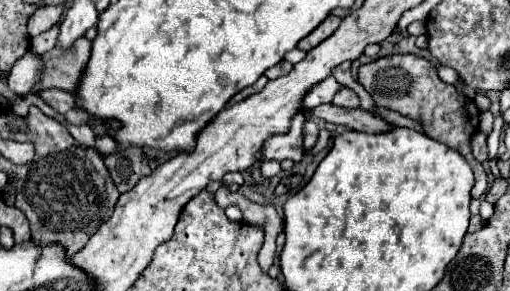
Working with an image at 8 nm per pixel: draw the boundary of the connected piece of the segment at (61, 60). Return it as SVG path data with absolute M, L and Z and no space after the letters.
M79 38L67 54L59 54L55 46L51 52L43 54L43 62L47 62L47 74L43 74L43 88L59 88L71 94L77 94L81 76L91 58L91 40Z

